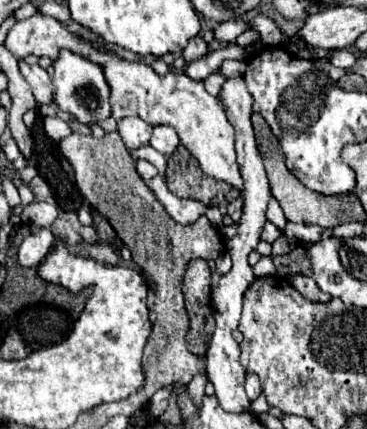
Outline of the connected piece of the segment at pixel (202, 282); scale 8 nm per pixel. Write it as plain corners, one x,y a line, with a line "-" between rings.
194,259
188,263
182,279
182,293
186,303
186,313
190,319
190,329
186,335
188,349
194,355
204,355
208,341
214,333
214,313
210,303
210,267
204,259

